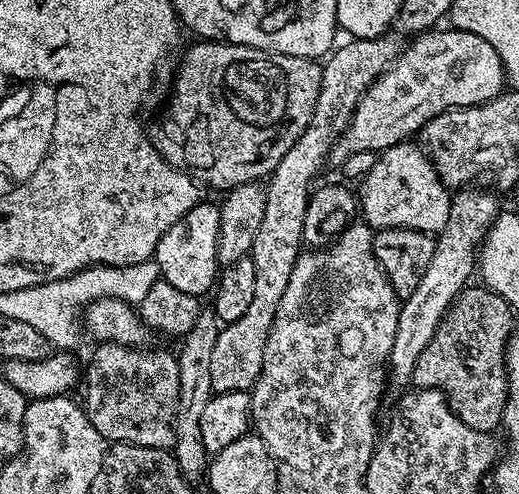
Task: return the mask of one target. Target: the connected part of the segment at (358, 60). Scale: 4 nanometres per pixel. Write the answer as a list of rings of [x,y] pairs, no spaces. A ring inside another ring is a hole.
[[[392,35],[362,40],[346,39],[346,44],[342,48],[334,47],[324,61],[319,98],[315,102],[311,122],[307,122],[307,130],[299,134],[295,146],[283,154],[279,166],[275,166],[267,180],[263,223],[259,225],[259,234],[255,234],[251,253],[255,262],[255,298],[243,318],[222,327],[219,342],[215,342],[211,357],[211,386],[214,393],[249,392],[259,378],[267,334],[275,322],[275,310],[279,310],[291,270],[295,270],[295,262],[303,251],[301,231],[309,198],[315,188],[313,179],[320,174],[325,160],[327,164],[330,159],[333,147],[347,130],[363,94],[397,59],[398,37]]]

